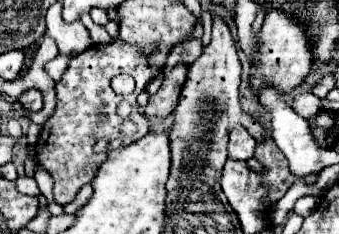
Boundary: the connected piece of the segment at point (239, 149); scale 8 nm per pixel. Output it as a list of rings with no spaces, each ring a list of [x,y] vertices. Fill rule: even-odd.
[[[244,126],[232,128],[230,132],[230,144],[228,144],[228,156],[236,160],[250,160],[256,150],[256,140],[248,134]]]

